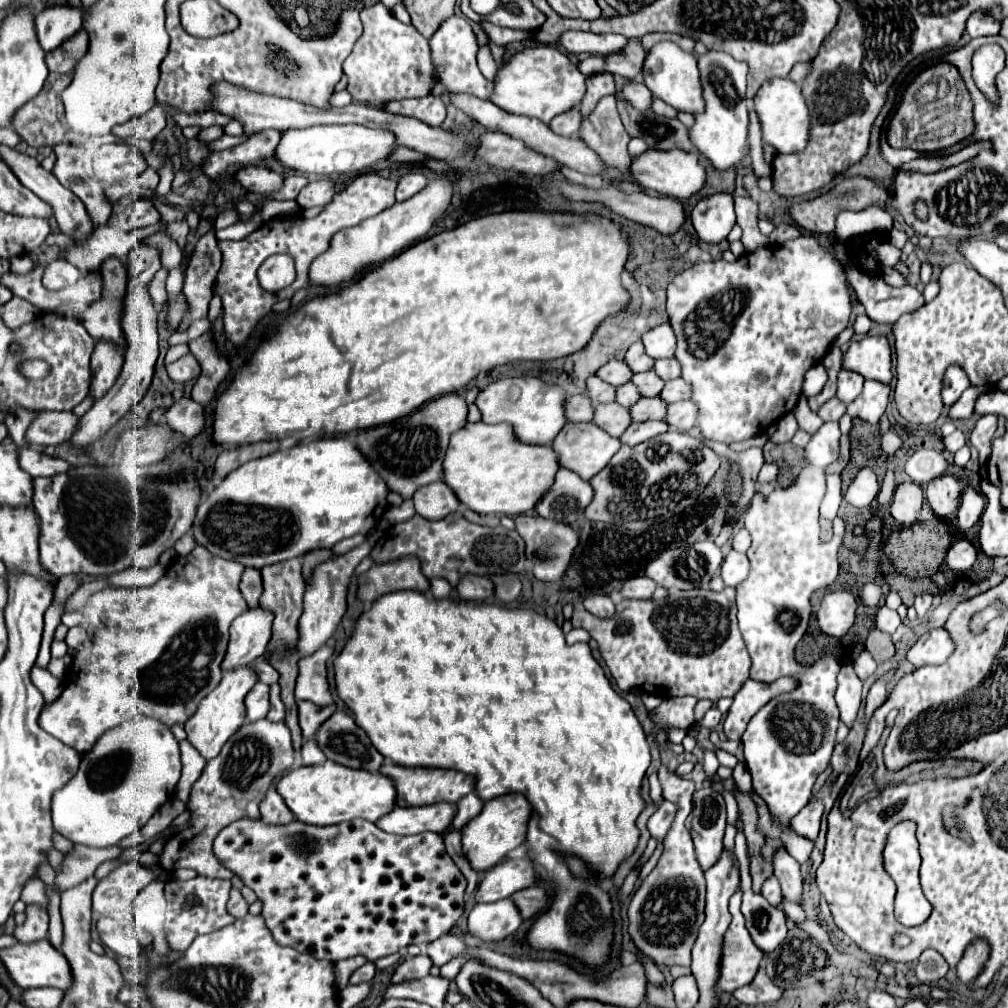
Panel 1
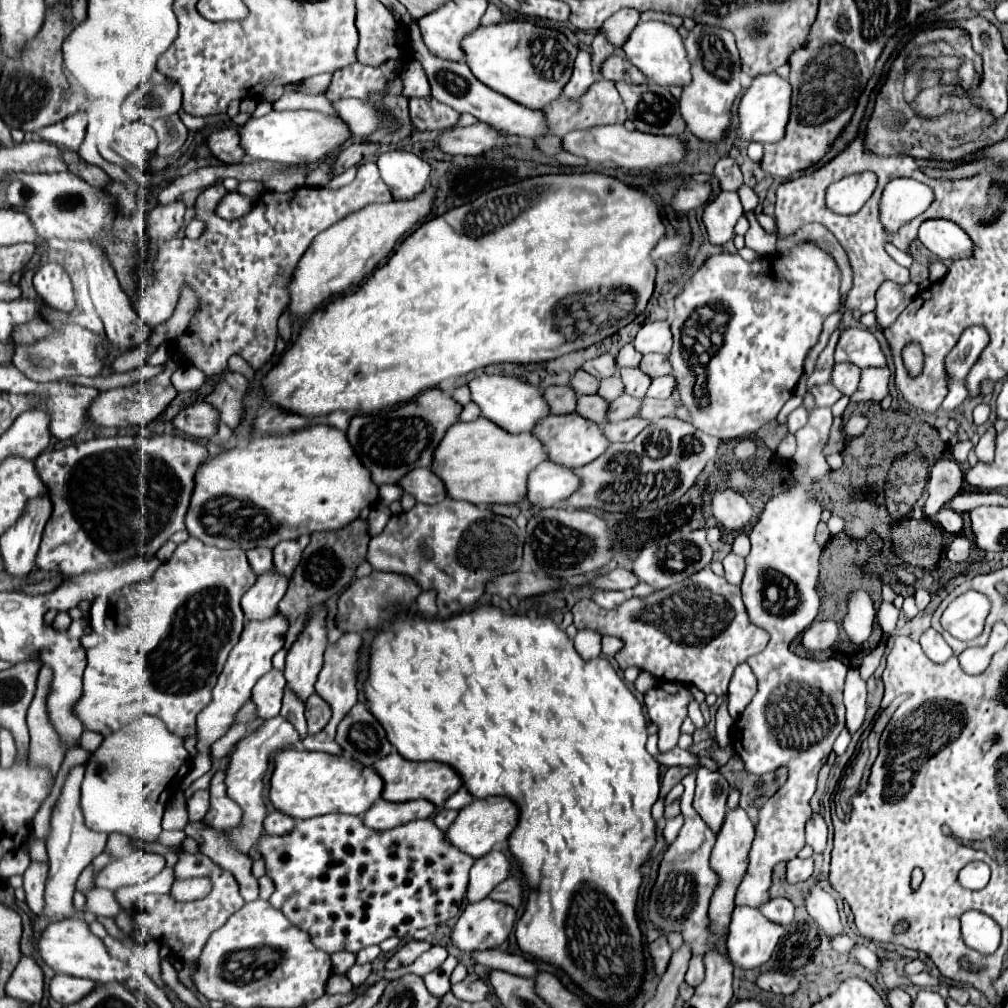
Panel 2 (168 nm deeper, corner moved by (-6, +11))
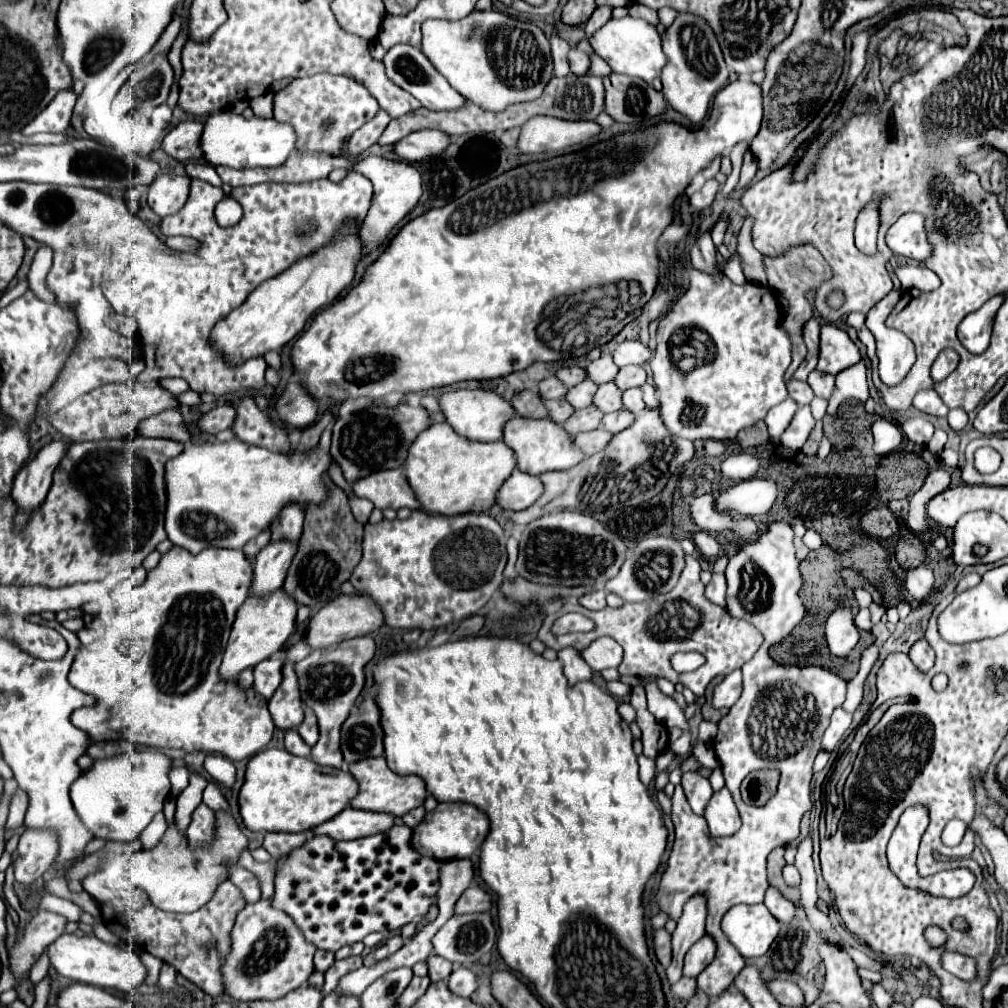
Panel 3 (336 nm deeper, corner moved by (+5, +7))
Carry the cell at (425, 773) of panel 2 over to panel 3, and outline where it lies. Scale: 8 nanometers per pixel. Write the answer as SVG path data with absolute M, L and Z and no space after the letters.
M371 757L371 759L363 759L359 763L349 765L351 775L357 779L359 783L359 795L351 801L351 805L355 805L357 809L365 809L365 811L387 811L393 813L397 817L407 815L409 811L421 807L427 799L427 787L425 781L419 779L417 775L397 775L387 767L385 757Z

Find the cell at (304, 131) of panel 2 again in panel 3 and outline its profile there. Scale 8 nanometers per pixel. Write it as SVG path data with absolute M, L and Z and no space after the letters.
M219 111L205 121L203 131L203 157L211 165L225 165L233 169L245 167L279 167L295 151L297 133L289 123L281 123L273 117L245 119L233 111Z

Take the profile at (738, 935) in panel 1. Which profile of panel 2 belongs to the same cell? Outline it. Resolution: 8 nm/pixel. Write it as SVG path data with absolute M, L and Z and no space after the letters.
M736 907L728 933L728 955L736 967L754 969L766 963L784 927L766 919L758 909Z

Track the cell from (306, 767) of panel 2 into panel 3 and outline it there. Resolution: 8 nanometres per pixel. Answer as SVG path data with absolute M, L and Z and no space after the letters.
M265 749L253 755L247 765L239 807L245 827L251 831L309 833L347 809L357 793L359 785L349 771L321 767L309 757L295 757L283 749Z

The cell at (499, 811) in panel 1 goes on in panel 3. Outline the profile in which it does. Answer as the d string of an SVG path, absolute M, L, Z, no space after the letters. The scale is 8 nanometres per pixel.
M439 803L437 809L427 813L427 819L413 829L411 843L421 855L429 855L439 861L465 859L471 857L483 845L489 829L489 819L479 807L467 803Z

